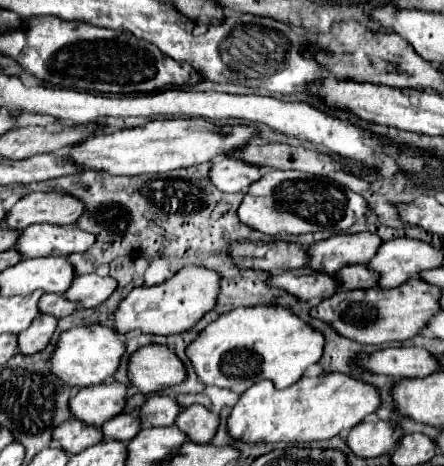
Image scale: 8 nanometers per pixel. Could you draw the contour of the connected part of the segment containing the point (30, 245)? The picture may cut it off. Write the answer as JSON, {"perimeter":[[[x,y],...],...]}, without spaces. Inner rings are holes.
{"perimeter":[[[34,224],[28,226],[16,242],[16,250],[24,258],[36,256],[64,256],[74,252],[86,252],[94,244],[94,234],[80,230],[78,226],[50,226]]]}

